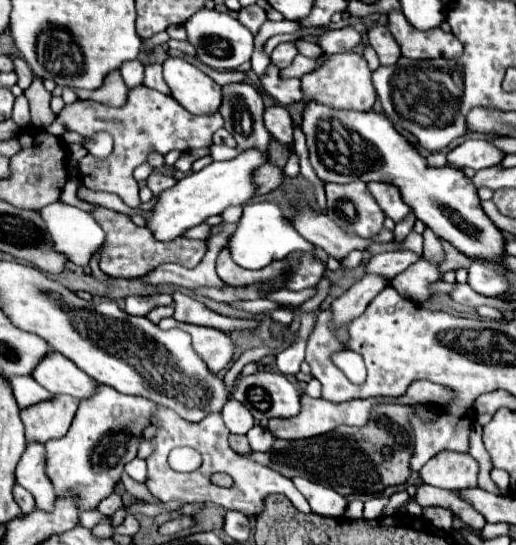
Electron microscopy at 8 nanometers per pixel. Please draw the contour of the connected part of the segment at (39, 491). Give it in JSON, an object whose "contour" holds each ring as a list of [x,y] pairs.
{"contour":[[[28,442],[28,448],[16,468],[16,482],[28,492],[32,492],[38,510],[50,512],[54,508],[56,496],[44,472],[44,444]]]}

